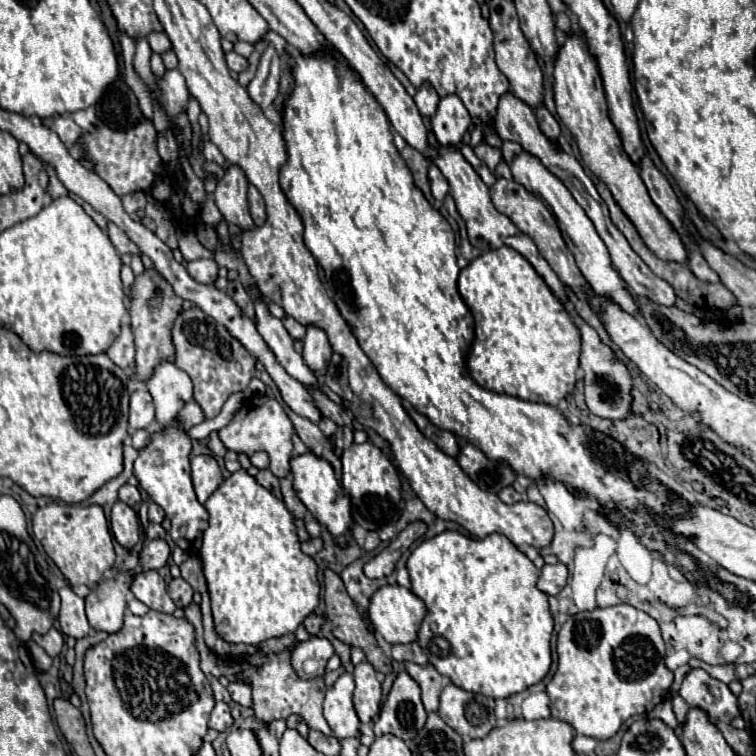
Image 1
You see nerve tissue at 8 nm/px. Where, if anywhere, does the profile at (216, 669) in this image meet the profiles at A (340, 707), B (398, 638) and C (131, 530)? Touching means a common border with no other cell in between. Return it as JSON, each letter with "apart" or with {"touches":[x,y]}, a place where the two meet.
{"A":{"touches":[324,716]},"B":"apart","C":"apart"}

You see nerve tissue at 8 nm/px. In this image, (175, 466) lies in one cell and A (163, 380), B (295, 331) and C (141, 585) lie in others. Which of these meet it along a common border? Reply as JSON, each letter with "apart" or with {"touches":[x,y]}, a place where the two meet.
{"A":{"touches":[168,424]},"B":"apart","C":"apart"}

